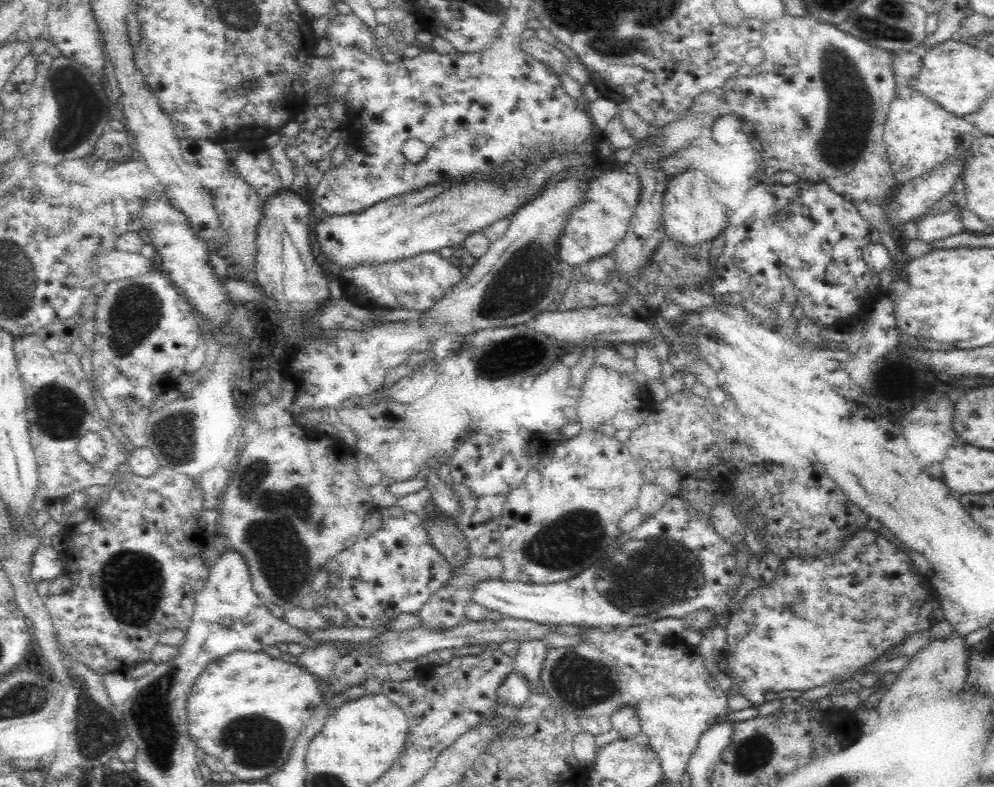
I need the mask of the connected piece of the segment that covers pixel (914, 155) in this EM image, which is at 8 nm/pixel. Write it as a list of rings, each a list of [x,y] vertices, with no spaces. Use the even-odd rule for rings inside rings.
[[[901,81],[895,89],[886,122],[883,126],[887,160],[894,173],[897,186],[929,173],[937,166],[950,163],[958,169],[964,168],[964,156],[971,149],[975,139],[975,127],[966,118],[951,115],[950,112],[926,99]]]

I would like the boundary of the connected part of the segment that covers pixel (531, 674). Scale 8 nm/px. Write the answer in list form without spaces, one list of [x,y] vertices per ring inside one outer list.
[[[549,639],[526,640],[512,648],[515,660],[515,672],[526,677],[532,690],[537,690],[538,679],[542,671],[542,660],[546,656]]]

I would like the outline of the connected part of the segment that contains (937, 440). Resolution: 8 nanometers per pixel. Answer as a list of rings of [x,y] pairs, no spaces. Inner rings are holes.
[[[910,424],[903,428],[912,455],[923,471],[933,477],[941,476],[941,463],[952,442],[933,425]]]

